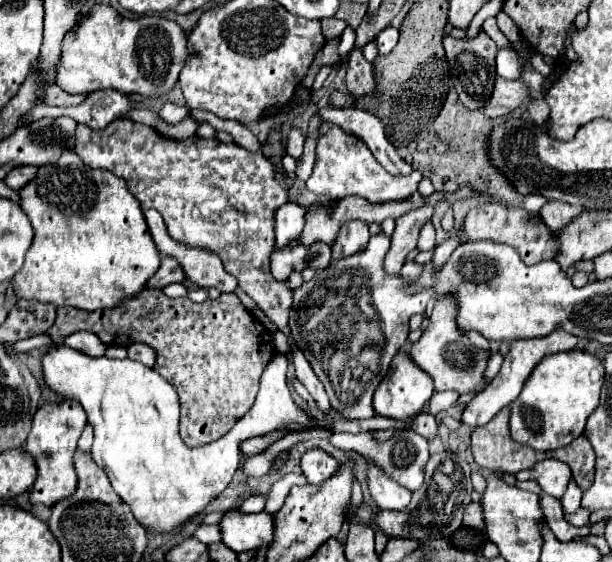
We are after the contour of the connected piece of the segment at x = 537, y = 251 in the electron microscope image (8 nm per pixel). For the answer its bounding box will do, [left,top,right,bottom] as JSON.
[464,204,558,264]

